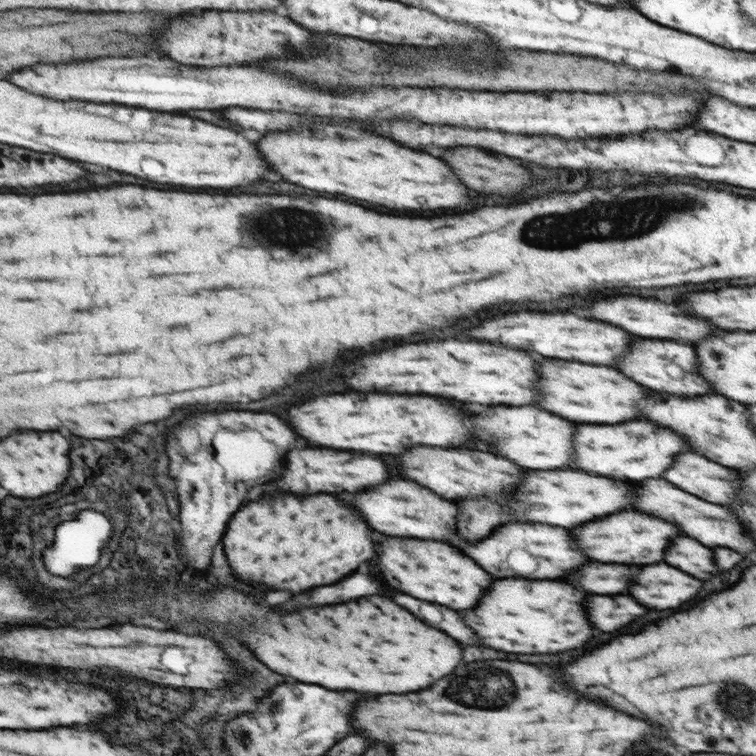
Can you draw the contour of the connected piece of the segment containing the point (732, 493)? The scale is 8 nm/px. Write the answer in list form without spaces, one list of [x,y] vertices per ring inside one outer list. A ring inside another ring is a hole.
[[[685,452],[685,456],[669,468],[669,476],[663,478],[673,480],[673,484],[677,484],[677,488],[685,488],[685,492],[693,492],[693,496],[701,496],[701,500],[713,500],[713,504],[741,502],[741,480],[737,472],[725,466],[721,468],[693,452]]]

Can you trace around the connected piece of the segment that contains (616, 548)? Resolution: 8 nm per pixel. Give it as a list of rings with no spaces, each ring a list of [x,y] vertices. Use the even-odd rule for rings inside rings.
[[[617,512],[613,516],[605,516],[605,520],[593,520],[593,524],[579,524],[577,528],[571,528],[569,532],[577,538],[577,544],[583,548],[585,554],[589,554],[595,562],[605,562],[605,564],[607,562],[611,562],[611,564],[635,564],[635,556],[637,556],[637,564],[663,562],[667,540],[679,536],[679,532],[673,524],[667,524],[661,518],[653,518],[653,516],[639,514],[639,512]]]

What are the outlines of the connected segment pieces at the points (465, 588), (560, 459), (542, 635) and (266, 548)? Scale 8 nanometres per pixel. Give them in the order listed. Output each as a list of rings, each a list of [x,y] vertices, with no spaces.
[[[383,538],[381,552],[377,552],[375,562],[381,578],[389,586],[417,600],[435,602],[451,610],[471,610],[473,606],[477,606],[479,598],[493,582],[493,578],[483,568],[479,568],[471,558],[463,556],[457,548],[433,540]]]
[[[471,404],[473,408],[473,424],[475,424],[475,432],[483,438],[489,440],[493,444],[497,444],[497,452],[525,468],[533,468],[533,470],[555,470],[555,468],[565,468],[571,466],[573,462],[573,430],[575,424],[559,418],[555,414],[549,414],[541,408],[533,408],[533,406],[521,406],[521,408],[505,408],[505,406],[497,406],[497,408],[489,408],[483,410],[483,406]]]
[[[503,578],[493,584],[493,592],[485,596],[485,604],[477,612],[461,614],[485,646],[515,654],[557,654],[577,650],[593,638],[595,630],[583,610],[585,598],[587,592],[567,582]]]
[[[277,492],[275,496],[263,496],[263,500],[249,502],[247,510],[241,508],[241,512],[235,514],[235,518],[229,522],[223,544],[235,574],[239,574],[243,580],[251,580],[257,584],[261,582],[277,590],[293,590],[295,594],[299,594],[315,586],[339,582],[351,570],[357,568],[357,562],[373,558],[375,544],[371,536],[373,530],[339,496],[333,494],[301,496],[301,494]]]

